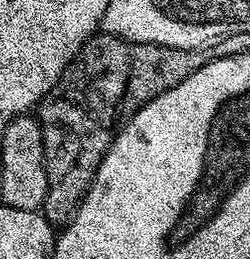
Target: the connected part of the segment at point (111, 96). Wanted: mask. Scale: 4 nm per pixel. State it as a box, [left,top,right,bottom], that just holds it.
[35,31,210,222]

